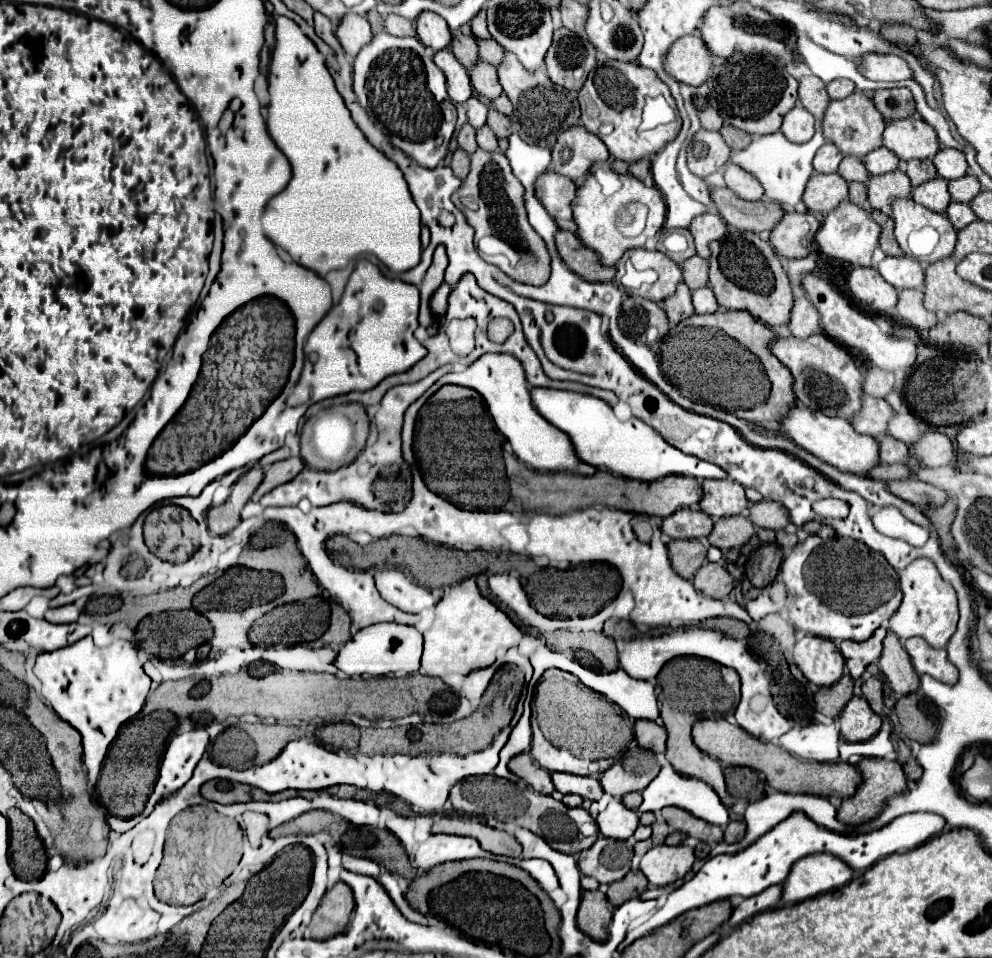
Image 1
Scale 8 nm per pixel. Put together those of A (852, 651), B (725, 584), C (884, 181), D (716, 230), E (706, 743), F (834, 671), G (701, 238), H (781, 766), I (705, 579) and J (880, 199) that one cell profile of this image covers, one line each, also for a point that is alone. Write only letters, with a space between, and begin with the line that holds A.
A
B I
C J
D G
E H
F

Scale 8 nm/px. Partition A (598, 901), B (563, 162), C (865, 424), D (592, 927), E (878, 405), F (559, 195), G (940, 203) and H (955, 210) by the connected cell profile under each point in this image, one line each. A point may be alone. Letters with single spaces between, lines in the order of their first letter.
A D
B
C E
F
G
H

